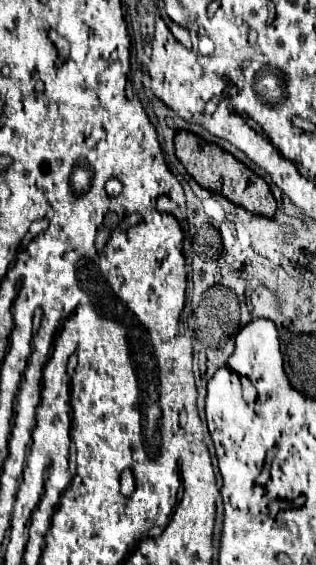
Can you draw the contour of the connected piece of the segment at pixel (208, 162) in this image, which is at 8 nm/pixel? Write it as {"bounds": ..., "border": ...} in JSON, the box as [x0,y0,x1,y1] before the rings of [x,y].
{"bounds":[175,130,277,218],"border":[[[179,130],[177,136],[175,136],[175,154],[199,186],[225,196],[233,204],[243,206],[245,210],[249,210],[253,214],[261,214],[261,216],[267,216],[267,218],[275,216],[277,200],[273,198],[269,184],[261,176],[257,176],[253,170],[249,170],[243,162],[239,162],[229,152],[219,148],[217,144],[209,144],[193,132]]]}

